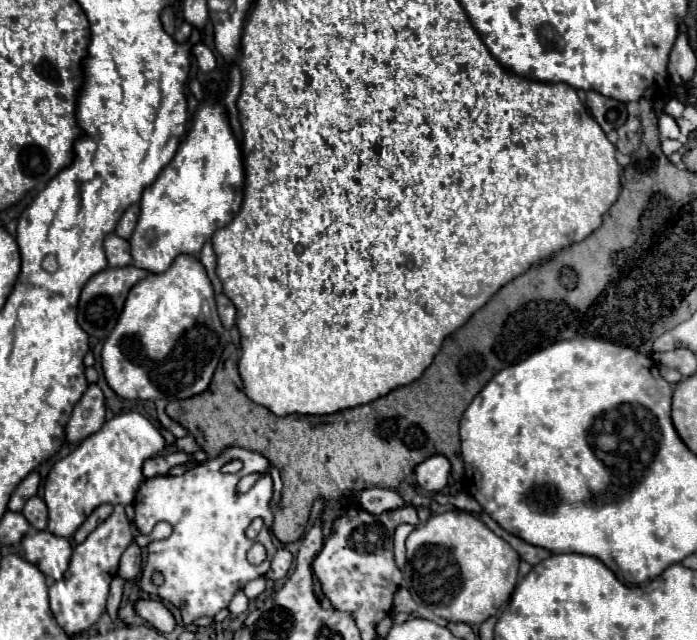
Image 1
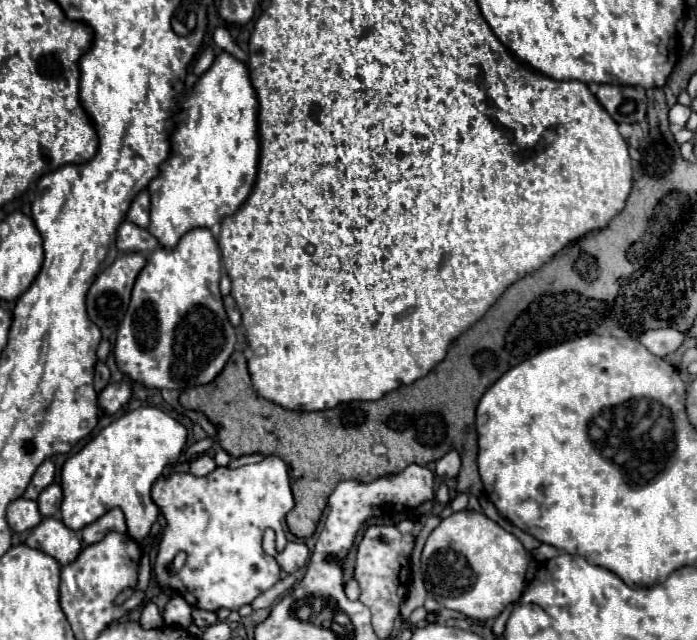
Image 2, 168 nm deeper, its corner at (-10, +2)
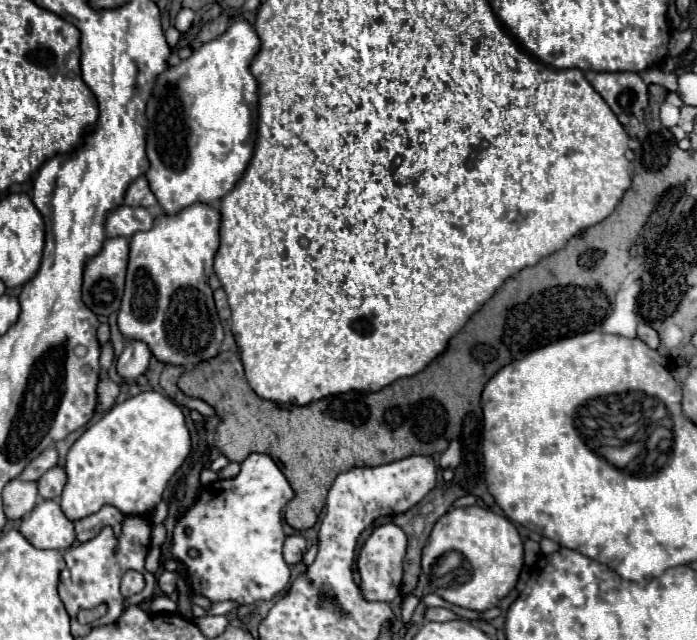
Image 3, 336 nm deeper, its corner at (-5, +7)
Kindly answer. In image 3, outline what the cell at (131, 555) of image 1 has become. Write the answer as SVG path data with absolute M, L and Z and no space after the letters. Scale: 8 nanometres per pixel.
M144 391L136 397L130 397L124 403L118 403L110 411L106 411L106 415L90 425L84 435L70 447L64 467L68 481L64 485L60 501L62 513L70 521L78 521L100 511L102 505L114 505L126 515L148 515L160 503L170 477L184 463L188 453L190 433L184 425L184 415L176 403L172 403L158 391Z

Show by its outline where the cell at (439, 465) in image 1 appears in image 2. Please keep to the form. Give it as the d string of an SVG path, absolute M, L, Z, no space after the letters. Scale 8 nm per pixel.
M451 450L441 460L437 460L435 474L439 478L455 478L459 474L459 468L461 468L461 458L457 458L457 452Z

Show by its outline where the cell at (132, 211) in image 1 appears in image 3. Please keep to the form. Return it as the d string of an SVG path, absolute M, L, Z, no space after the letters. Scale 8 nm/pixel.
M138 177L126 191L126 197L124 197L124 203L130 205L130 207L144 207L144 209L156 209L156 197L154 193L150 191L148 187L148 181L146 177Z

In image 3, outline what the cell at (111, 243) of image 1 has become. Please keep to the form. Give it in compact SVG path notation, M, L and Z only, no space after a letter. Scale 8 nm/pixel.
M120 205L106 217L106 237L132 237L138 231L152 229L154 217L148 209Z

